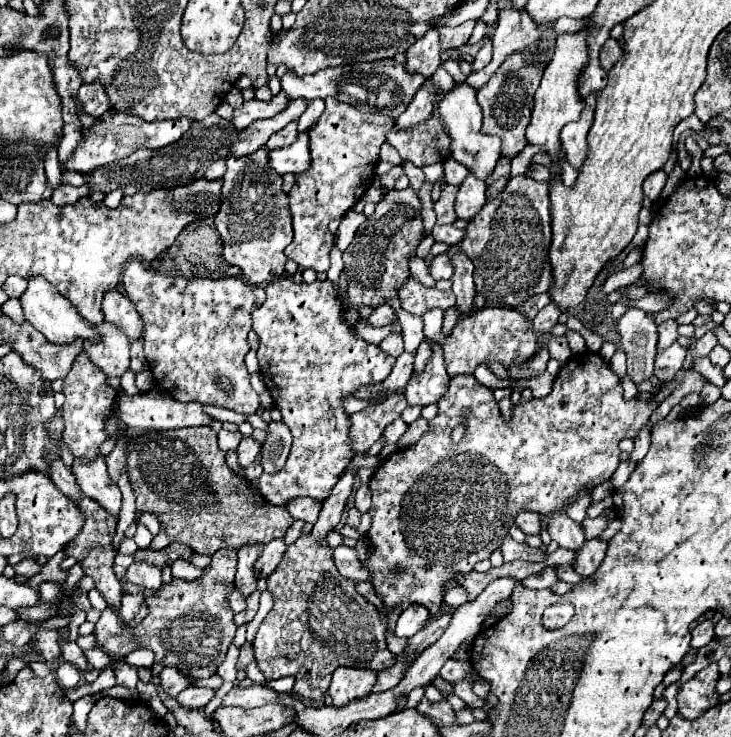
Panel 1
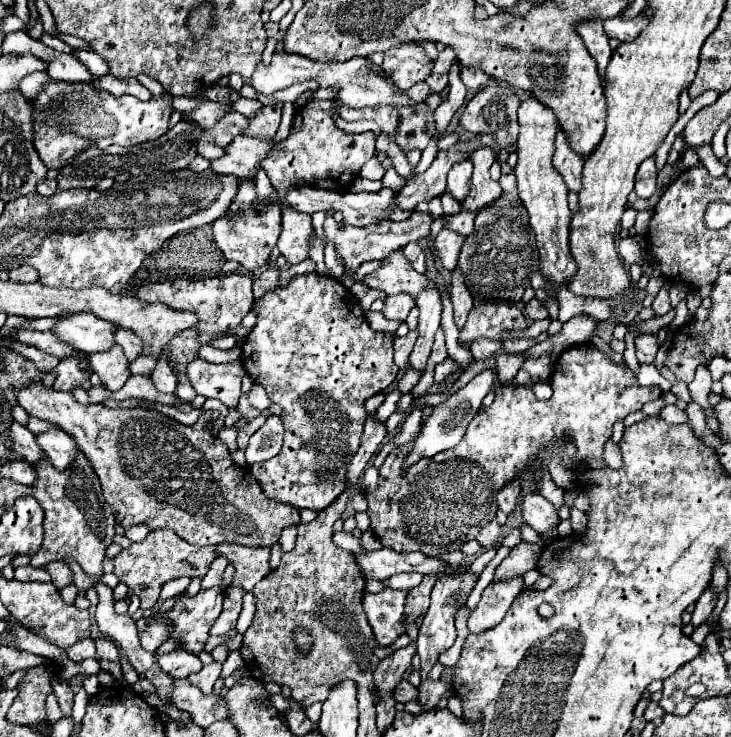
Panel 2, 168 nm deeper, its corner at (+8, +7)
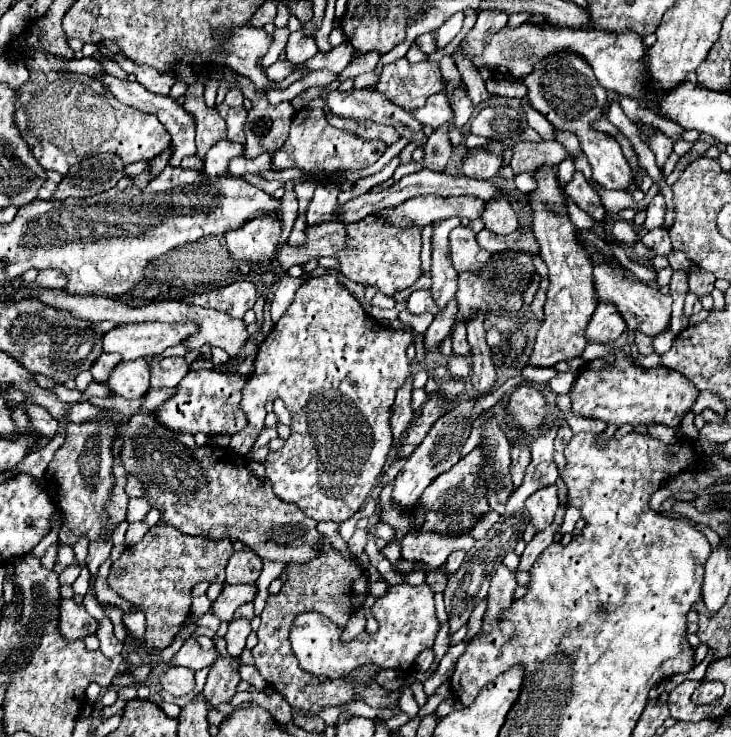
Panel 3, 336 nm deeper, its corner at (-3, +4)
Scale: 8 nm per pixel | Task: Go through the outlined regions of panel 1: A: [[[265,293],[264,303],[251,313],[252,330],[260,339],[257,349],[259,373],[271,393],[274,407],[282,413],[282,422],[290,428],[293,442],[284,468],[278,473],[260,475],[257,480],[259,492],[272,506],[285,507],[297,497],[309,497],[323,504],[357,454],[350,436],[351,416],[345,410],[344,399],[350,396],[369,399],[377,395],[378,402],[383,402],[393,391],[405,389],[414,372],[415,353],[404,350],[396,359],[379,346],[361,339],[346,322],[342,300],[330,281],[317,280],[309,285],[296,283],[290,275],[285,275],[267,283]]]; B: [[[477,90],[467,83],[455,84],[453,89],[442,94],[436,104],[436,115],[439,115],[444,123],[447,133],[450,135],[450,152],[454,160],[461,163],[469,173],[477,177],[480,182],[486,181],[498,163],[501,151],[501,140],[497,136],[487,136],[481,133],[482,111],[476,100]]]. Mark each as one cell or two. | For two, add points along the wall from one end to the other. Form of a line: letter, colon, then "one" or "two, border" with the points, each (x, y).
A: two, border (396, 359), (390, 372), (382, 381), (374, 385), (362, 386), (355, 395)
B: one

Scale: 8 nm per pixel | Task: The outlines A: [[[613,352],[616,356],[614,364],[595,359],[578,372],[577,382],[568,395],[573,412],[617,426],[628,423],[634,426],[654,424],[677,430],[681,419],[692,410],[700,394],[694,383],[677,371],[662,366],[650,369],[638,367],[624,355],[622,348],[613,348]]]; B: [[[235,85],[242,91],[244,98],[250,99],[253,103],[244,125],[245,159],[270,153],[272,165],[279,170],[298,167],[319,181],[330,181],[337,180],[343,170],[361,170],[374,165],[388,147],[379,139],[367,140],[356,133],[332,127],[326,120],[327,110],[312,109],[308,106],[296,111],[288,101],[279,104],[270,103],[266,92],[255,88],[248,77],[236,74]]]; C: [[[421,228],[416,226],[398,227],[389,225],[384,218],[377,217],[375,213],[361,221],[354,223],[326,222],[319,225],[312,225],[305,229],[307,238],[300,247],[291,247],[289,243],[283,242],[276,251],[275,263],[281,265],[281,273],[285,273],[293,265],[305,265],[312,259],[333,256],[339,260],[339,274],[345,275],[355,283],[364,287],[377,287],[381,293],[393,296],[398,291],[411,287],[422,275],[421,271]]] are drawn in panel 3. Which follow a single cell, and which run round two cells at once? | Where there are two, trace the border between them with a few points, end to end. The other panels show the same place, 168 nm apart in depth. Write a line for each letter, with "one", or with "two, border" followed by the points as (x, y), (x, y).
A: one
B: two, border (296, 111), (290, 121), (289, 131), (284, 142), (272, 154)
C: two, border (346, 223), (344, 225), (347, 237), (346, 243), (342, 249), (336, 250), (331, 255)

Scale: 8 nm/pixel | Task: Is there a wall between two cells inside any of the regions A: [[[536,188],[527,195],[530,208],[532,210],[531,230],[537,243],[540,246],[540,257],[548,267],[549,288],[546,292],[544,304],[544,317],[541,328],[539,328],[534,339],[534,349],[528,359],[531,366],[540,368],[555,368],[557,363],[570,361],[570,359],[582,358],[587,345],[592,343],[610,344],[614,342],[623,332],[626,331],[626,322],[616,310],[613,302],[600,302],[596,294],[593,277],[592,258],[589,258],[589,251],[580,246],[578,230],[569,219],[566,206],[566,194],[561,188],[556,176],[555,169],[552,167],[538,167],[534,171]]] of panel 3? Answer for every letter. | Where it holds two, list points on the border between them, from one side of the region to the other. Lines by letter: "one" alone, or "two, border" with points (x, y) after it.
A: two, border (600, 302), (585, 328), (585, 335), (590, 341)

